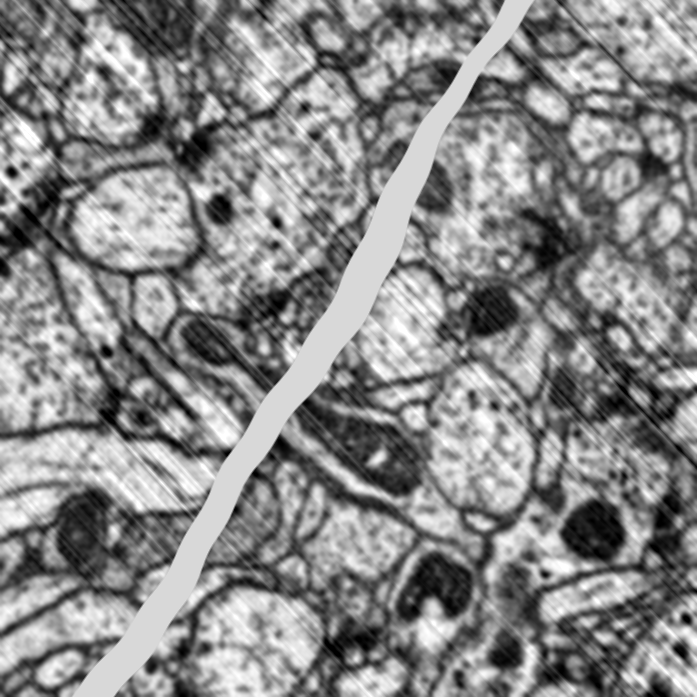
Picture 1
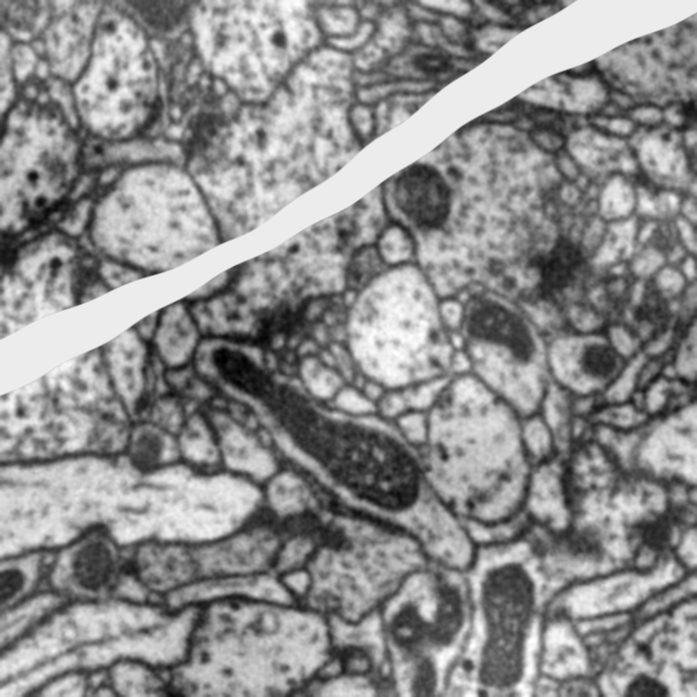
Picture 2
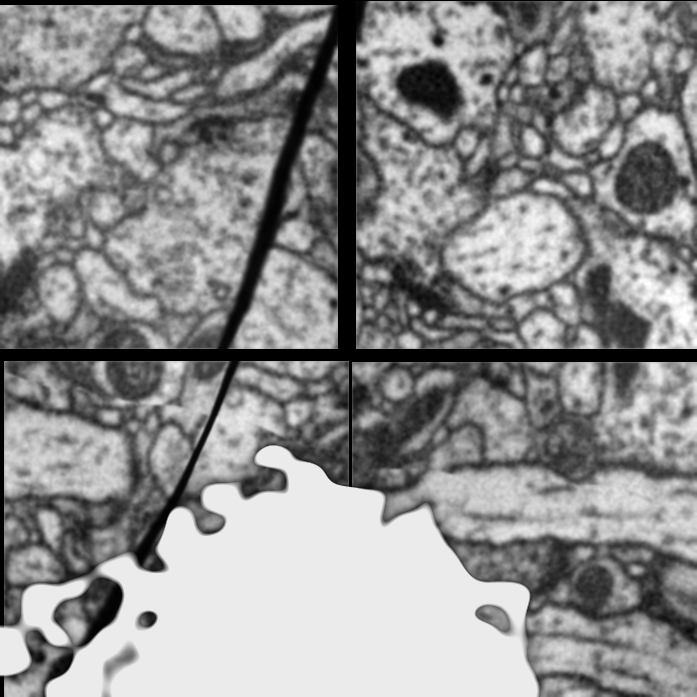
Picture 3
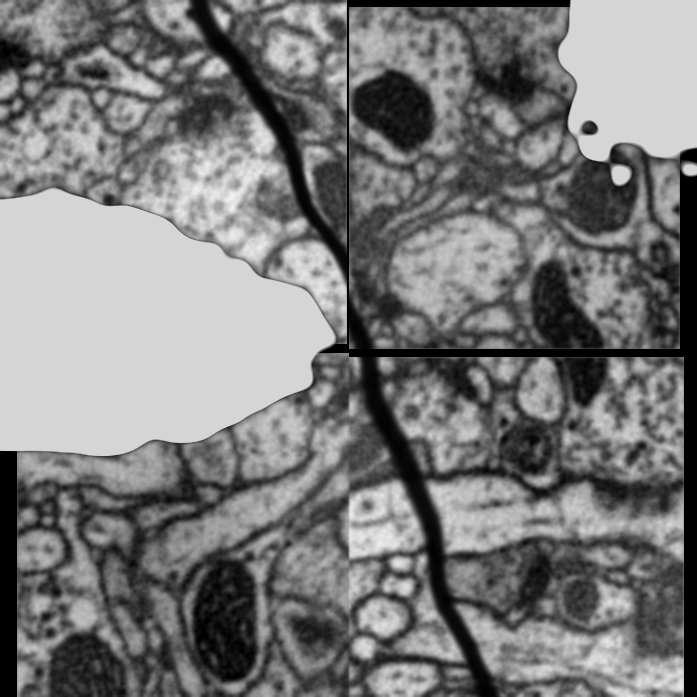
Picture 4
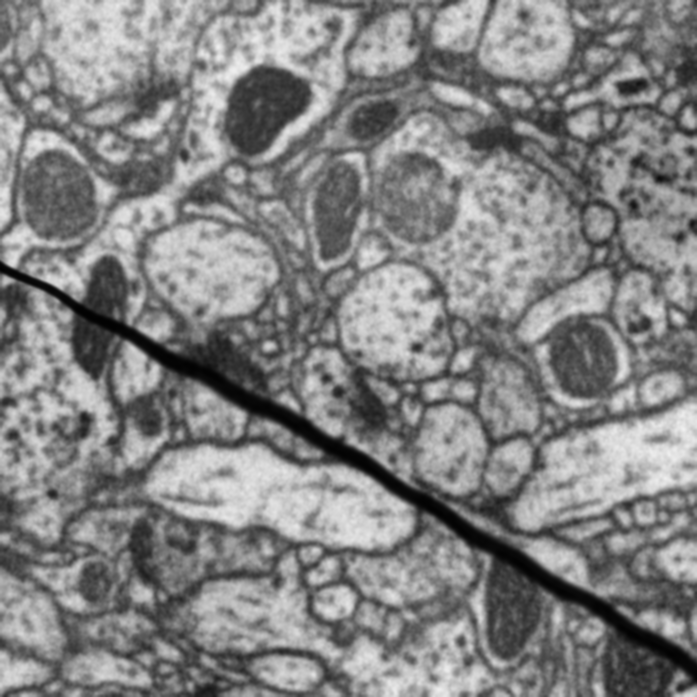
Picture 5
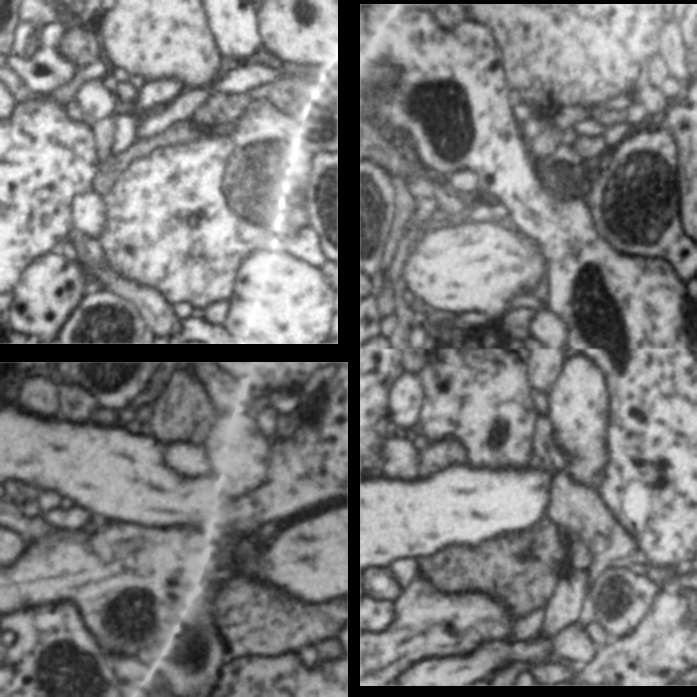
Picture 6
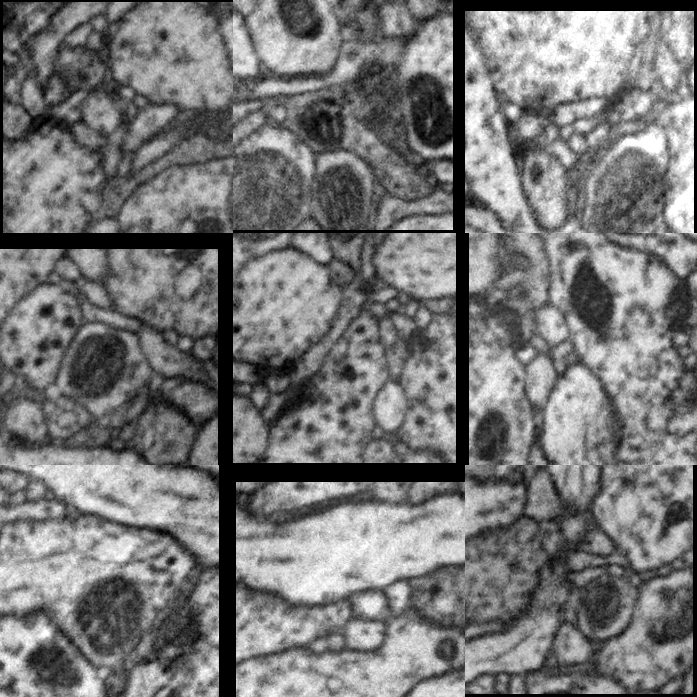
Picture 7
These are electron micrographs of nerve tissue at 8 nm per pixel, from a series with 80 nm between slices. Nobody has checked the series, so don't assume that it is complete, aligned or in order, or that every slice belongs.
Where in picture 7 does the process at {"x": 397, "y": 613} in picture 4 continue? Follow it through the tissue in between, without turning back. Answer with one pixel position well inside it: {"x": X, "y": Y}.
{"x": 368, "y": 635}

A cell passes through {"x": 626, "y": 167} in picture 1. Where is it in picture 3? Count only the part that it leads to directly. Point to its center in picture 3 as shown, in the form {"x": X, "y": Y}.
{"x": 106, "y": 210}

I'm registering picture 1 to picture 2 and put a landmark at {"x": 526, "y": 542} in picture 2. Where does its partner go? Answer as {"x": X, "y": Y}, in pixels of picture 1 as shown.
{"x": 530, "y": 532}

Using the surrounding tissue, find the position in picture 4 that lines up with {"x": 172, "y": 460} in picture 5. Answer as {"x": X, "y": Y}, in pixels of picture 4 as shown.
{"x": 502, "y": 493}

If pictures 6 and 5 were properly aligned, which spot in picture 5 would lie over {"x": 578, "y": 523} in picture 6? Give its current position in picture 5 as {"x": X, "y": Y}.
{"x": 134, "y": 512}

